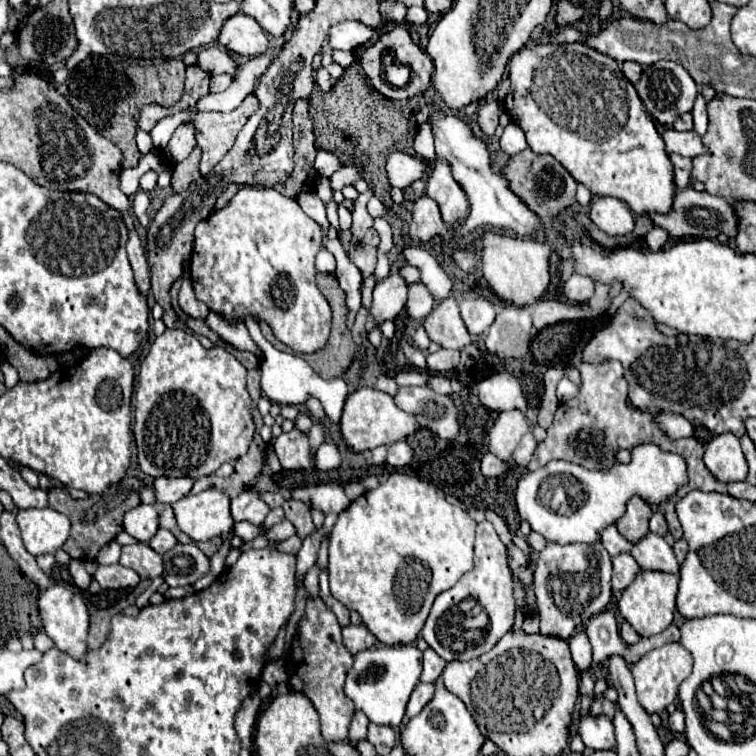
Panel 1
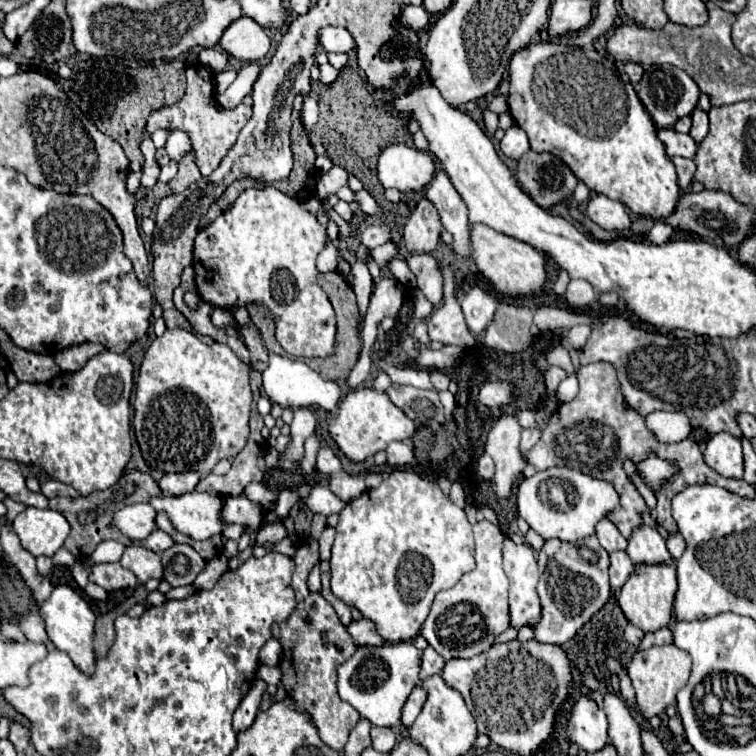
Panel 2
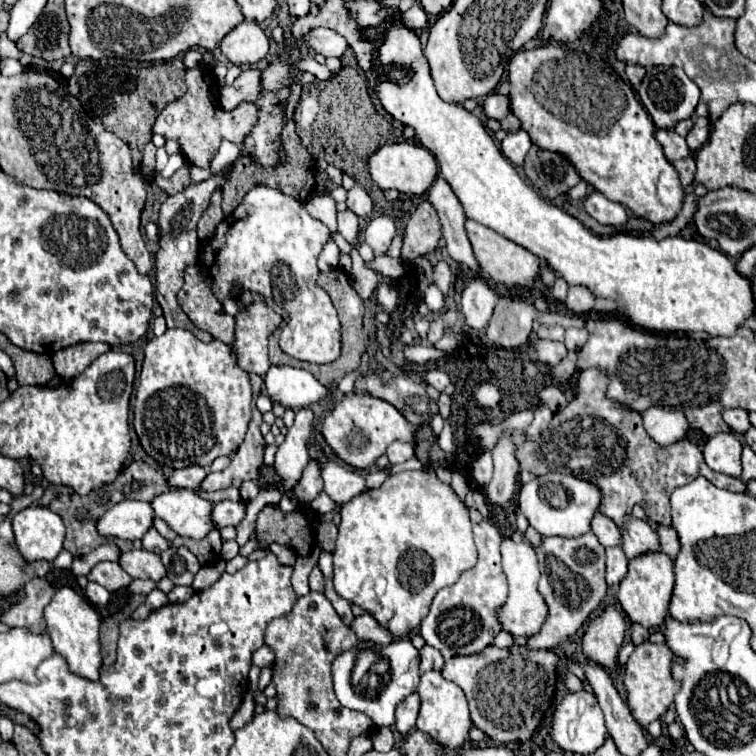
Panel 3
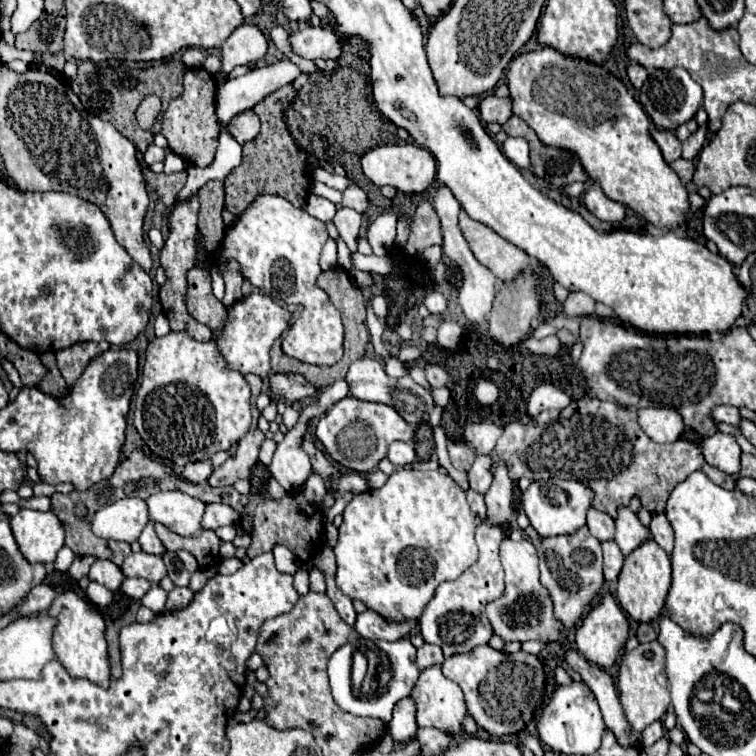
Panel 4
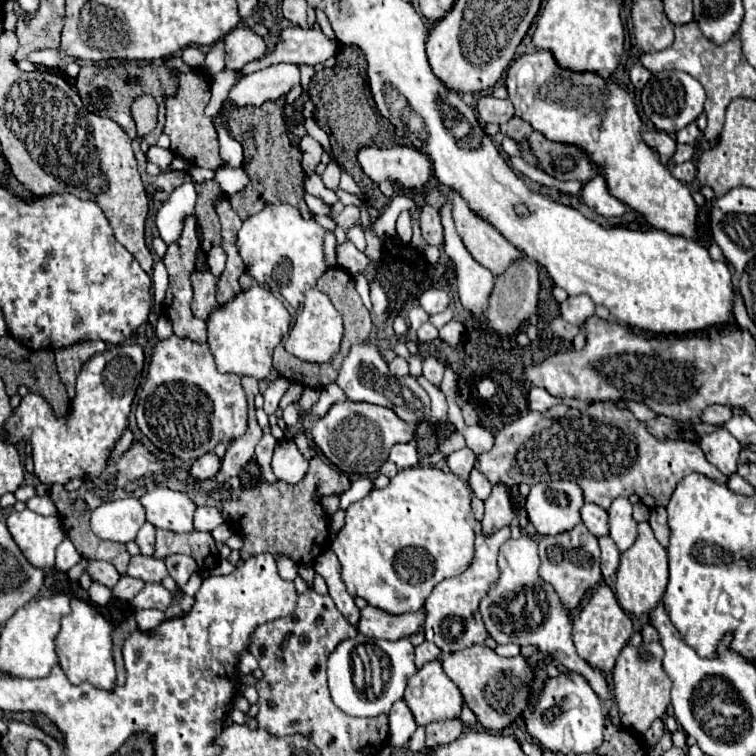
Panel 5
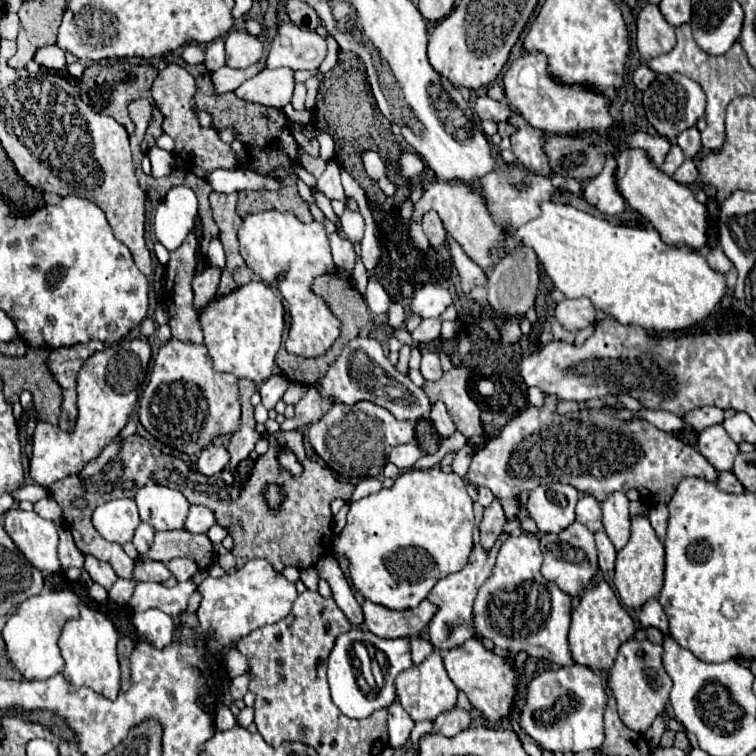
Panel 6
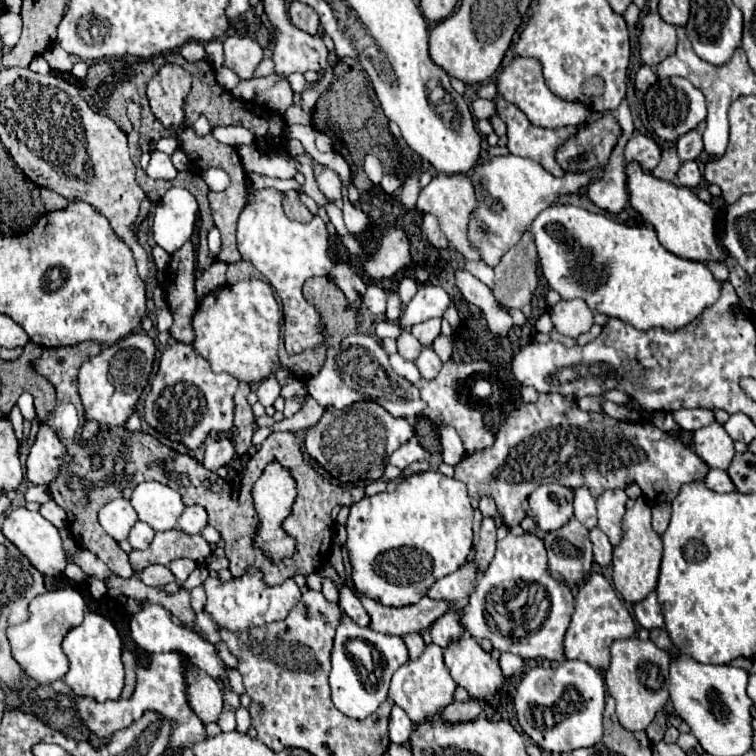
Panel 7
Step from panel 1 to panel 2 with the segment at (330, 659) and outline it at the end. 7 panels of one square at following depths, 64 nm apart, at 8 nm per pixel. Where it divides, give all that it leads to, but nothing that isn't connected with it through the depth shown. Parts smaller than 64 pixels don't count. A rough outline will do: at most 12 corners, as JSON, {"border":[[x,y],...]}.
{"border":[[320,592],[272,624],[282,686],[342,752],[362,718],[336,690],[356,644]]}

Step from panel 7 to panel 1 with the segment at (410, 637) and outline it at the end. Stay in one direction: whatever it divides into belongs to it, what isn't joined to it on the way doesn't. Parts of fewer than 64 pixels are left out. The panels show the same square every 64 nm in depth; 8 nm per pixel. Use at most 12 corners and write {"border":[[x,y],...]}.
{"border":[[424,650],[420,682],[440,678],[446,662],[432,650]]}

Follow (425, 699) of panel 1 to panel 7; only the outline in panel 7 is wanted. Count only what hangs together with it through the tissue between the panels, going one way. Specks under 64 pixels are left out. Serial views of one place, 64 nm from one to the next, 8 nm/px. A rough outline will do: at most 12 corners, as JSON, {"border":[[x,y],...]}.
{"border":[[392,706],[390,740],[408,742],[414,724],[402,708]]}

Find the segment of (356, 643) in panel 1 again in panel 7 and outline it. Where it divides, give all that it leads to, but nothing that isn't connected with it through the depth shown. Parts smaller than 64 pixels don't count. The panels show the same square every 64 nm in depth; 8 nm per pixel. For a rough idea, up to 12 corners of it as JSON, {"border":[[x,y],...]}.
{"border":[[366,596],[370,628],[404,636],[432,626],[448,602],[430,600],[388,608]]}

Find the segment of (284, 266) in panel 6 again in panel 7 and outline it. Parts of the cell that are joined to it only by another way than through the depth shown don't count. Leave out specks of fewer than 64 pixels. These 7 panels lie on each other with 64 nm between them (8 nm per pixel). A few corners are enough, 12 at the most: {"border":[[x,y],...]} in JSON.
{"border":[[250,192],[238,250],[266,276],[292,354],[324,342],[302,284],[328,276],[324,220],[290,220],[284,194]]}

